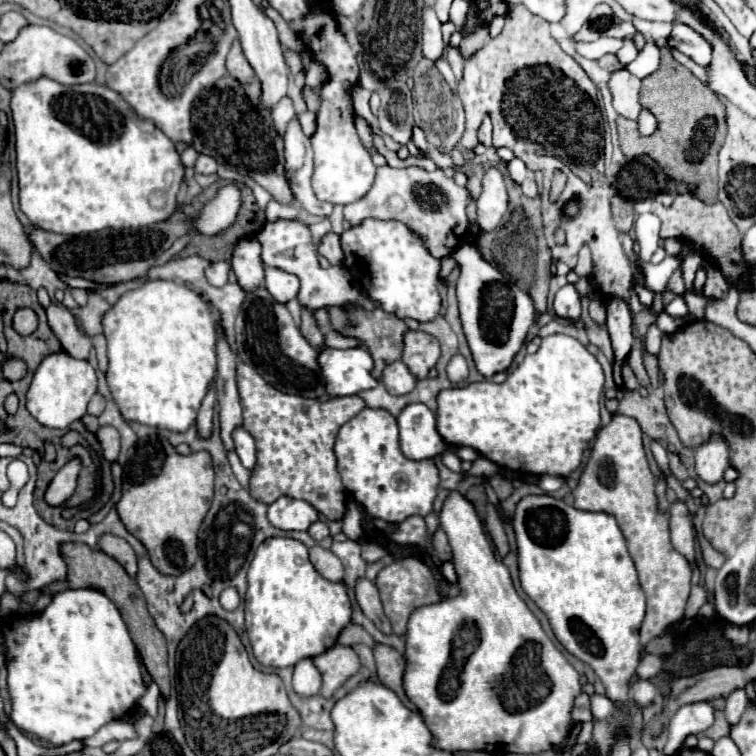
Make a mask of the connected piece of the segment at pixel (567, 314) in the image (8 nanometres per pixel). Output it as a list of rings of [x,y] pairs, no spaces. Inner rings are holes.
[[[566,284],[558,290],[554,298],[554,312],[556,316],[564,320],[580,320],[582,304],[580,304],[580,294],[576,292],[574,284]]]

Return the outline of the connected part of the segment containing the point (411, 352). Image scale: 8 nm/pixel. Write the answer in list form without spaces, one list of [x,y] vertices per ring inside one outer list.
[[[408,330],[404,334],[404,356],[402,362],[418,376],[418,380],[428,376],[428,370],[440,358],[440,344],[434,336],[426,332]]]

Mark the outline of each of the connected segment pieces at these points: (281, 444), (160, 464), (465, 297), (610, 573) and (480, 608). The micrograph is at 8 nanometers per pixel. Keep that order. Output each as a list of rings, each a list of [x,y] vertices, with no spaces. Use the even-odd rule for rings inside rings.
[[[238,364],[238,392],[244,408],[244,428],[256,440],[258,462],[250,478],[250,494],[272,504],[280,496],[300,498],[312,504],[326,520],[342,520],[346,514],[346,488],[336,470],[334,438],[338,428],[366,408],[360,396],[330,398],[326,402],[284,394],[266,384],[248,364]]]
[[[154,436],[138,440],[134,452],[134,466],[128,466],[124,474],[124,490],[120,502],[116,504],[116,510],[124,526],[148,548],[152,564],[164,574],[180,574],[190,570],[192,564],[196,562],[198,530],[212,504],[212,498],[214,498],[214,468],[210,454],[206,450],[200,450],[184,456],[176,452],[176,448],[170,444],[168,438]]]
[[[462,244],[454,252],[454,260],[458,262],[458,304],[462,328],[472,350],[476,368],[482,376],[490,378],[494,372],[506,370],[516,352],[522,348],[528,328],[536,322],[532,298],[508,282],[502,272],[486,262],[474,244]]]
[[[542,494],[526,496],[518,502],[512,528],[516,534],[518,572],[524,592],[548,616],[558,642],[572,656],[592,666],[606,686],[606,696],[614,702],[626,702],[628,680],[636,672],[642,656],[638,630],[644,618],[644,592],[616,518],[604,512],[584,512],[566,504],[564,500]]]
[[[452,492],[444,506],[442,506],[442,514],[440,514],[440,526],[446,530],[448,534],[448,542],[452,548],[452,564],[456,568],[458,574],[458,584],[460,584],[460,594],[454,598],[446,598],[440,600],[438,604],[428,604],[428,606],[420,606],[410,614],[410,622],[408,622],[408,630],[404,634],[406,640],[406,650],[404,650],[404,658],[406,658],[406,672],[404,672],[404,690],[406,696],[410,698],[410,702],[418,708],[424,724],[430,728],[432,732],[432,746],[438,750],[446,750],[446,752],[458,752],[458,750],[484,750],[490,754],[506,754],[506,752],[518,752],[518,754],[532,754],[532,752],[544,752],[544,750],[554,750],[556,746],[562,746],[564,738],[568,736],[570,728],[572,728],[572,708],[574,708],[574,700],[576,696],[582,692],[582,684],[580,684],[580,674],[570,666],[570,662],[564,658],[564,654],[554,646],[554,642],[546,636],[546,632],[542,630],[538,618],[530,612],[530,608],[526,606],[526,602],[518,596],[518,592],[514,590],[512,578],[510,578],[510,570],[506,568],[506,564],[502,564],[502,560],[494,554],[494,548],[490,544],[490,540],[484,534],[482,522],[478,520],[474,506],[458,492]]]

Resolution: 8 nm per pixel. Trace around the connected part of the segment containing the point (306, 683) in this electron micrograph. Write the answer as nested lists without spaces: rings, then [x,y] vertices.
[[[302,658],[296,666],[294,666],[294,690],[300,696],[314,696],[320,690],[320,672],[318,668],[314,668],[312,658]]]

